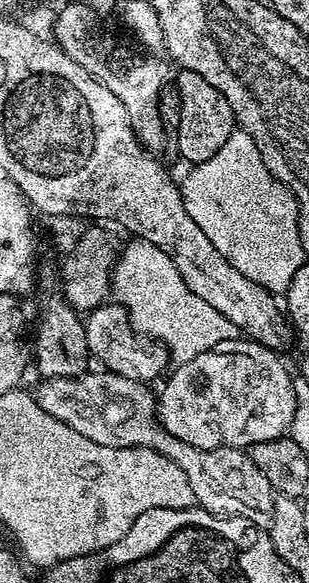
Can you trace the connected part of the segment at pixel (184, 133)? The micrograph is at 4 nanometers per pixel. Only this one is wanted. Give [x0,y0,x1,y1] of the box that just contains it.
[175,70,235,165]

